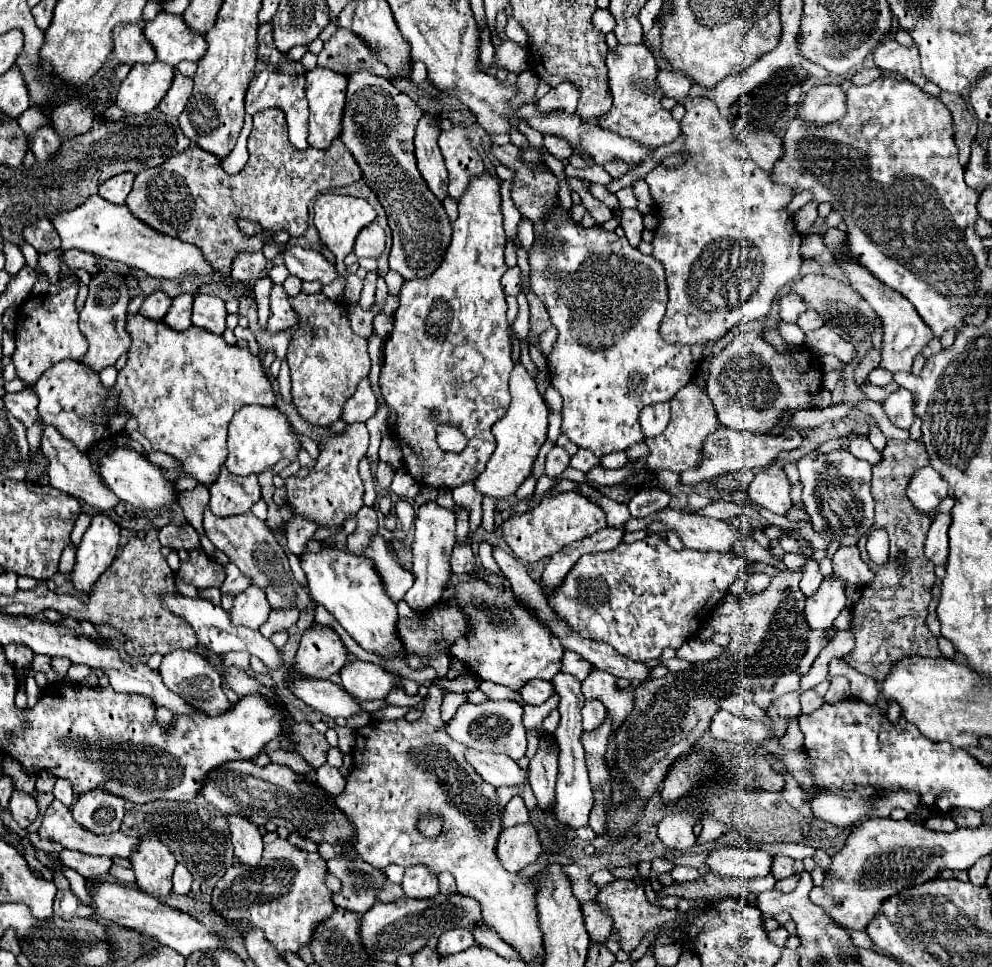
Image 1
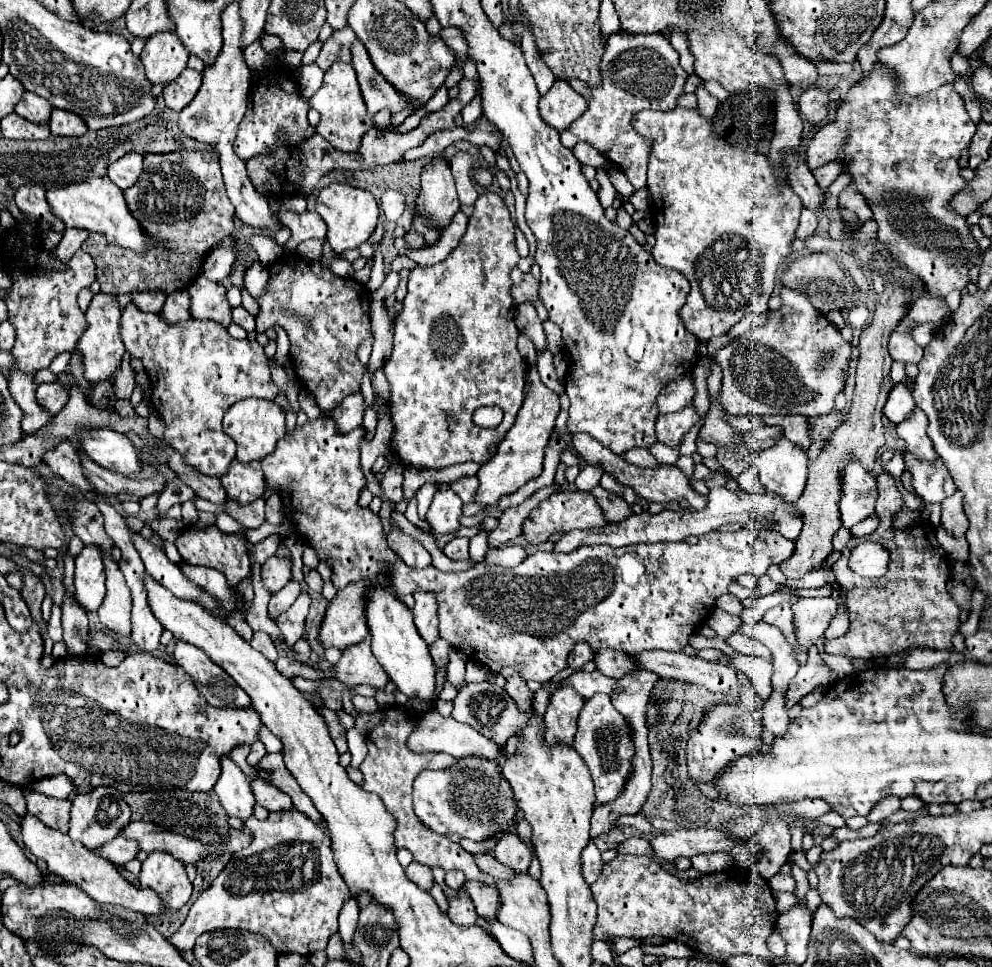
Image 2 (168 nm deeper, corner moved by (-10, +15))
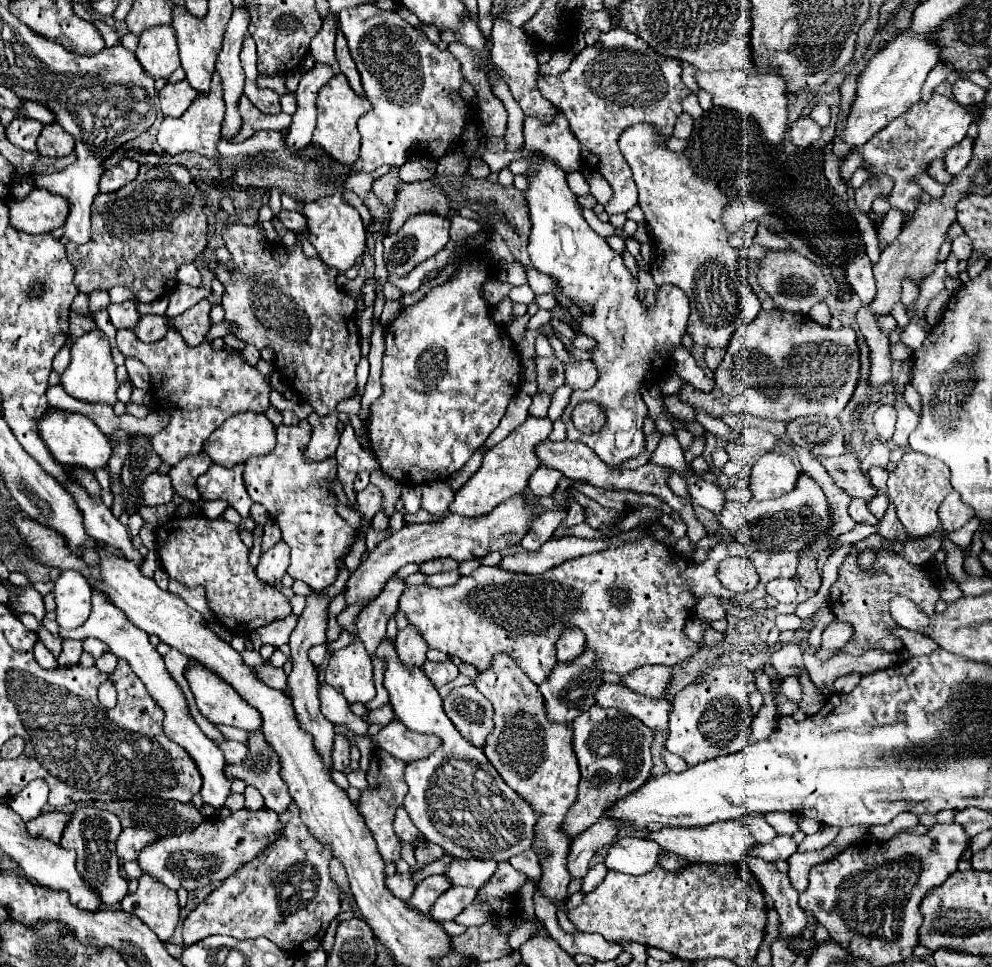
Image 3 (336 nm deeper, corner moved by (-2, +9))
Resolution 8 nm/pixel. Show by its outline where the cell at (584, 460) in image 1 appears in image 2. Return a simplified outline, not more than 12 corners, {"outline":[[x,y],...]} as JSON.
{"outline":[[597,465],[581,467],[575,479],[579,491],[599,485],[601,469]]}

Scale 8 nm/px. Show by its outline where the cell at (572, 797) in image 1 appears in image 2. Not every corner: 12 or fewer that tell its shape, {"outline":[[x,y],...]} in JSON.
{"outline":[[577,643],[569,653],[567,665],[583,669],[593,661],[593,649],[585,643]]}

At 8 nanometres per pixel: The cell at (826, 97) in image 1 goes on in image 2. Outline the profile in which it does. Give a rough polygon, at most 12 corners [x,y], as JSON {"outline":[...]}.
{"outline":[[805,89],[799,111],[811,125],[819,125],[831,111],[829,89]]}

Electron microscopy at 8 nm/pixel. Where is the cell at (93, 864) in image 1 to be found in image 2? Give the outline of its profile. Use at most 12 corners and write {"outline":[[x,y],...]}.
{"outline":[[117,835],[95,849],[113,865],[135,859],[139,845]]}

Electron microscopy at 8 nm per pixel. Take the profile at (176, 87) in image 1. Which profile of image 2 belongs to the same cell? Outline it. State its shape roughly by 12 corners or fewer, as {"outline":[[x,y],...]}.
{"outline":[[185,69],[163,89],[169,109],[179,113],[201,87],[201,73]]}

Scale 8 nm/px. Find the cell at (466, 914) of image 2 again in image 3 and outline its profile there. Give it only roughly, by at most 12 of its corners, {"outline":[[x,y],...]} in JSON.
{"outline":[[451,886],[437,899],[431,915],[453,921],[477,889]]}

